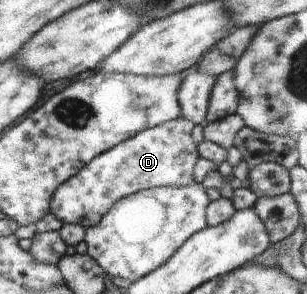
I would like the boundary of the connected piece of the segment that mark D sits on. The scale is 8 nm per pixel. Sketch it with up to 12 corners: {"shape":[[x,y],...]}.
{"shape":[[194,122],[116,144],[57,187],[50,212],[88,229],[137,191],[193,184]]}

